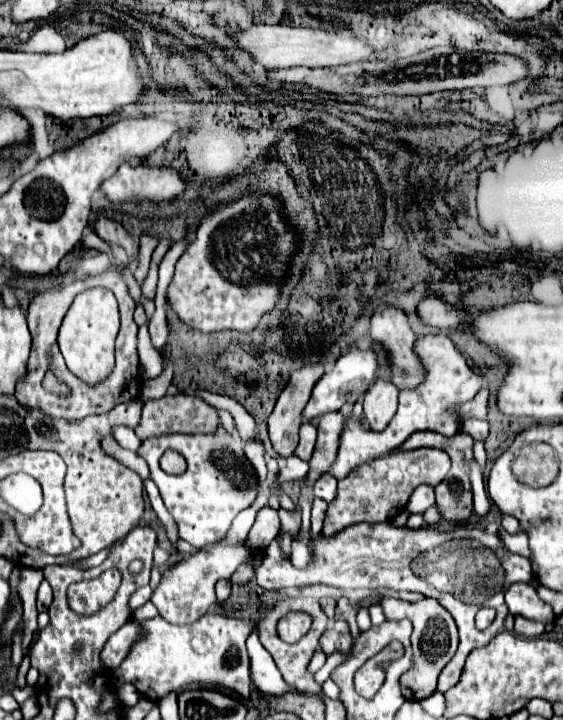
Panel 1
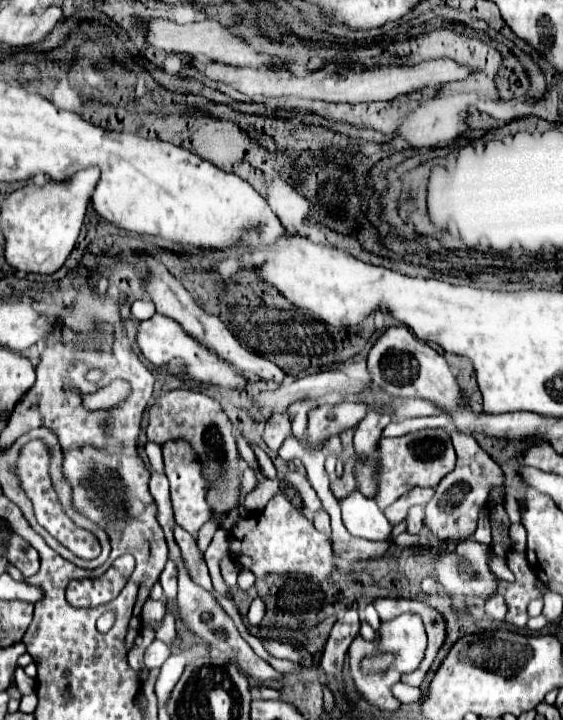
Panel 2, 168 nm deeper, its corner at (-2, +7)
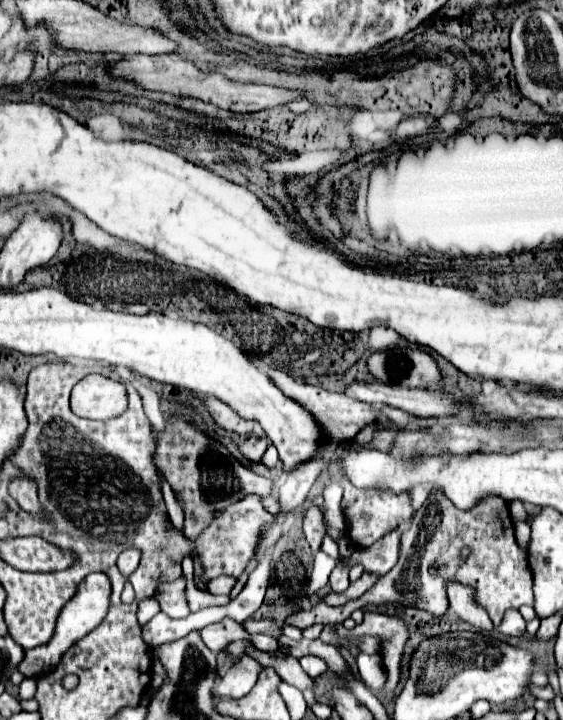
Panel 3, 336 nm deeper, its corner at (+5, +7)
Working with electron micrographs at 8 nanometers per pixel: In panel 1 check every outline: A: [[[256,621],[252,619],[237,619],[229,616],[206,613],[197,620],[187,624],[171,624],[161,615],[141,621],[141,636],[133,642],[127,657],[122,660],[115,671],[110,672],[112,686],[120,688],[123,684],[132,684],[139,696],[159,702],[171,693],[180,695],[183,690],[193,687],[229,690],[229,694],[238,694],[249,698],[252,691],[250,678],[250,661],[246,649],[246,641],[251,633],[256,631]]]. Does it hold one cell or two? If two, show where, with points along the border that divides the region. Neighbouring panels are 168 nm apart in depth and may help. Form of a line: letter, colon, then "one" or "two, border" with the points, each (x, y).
A: one

